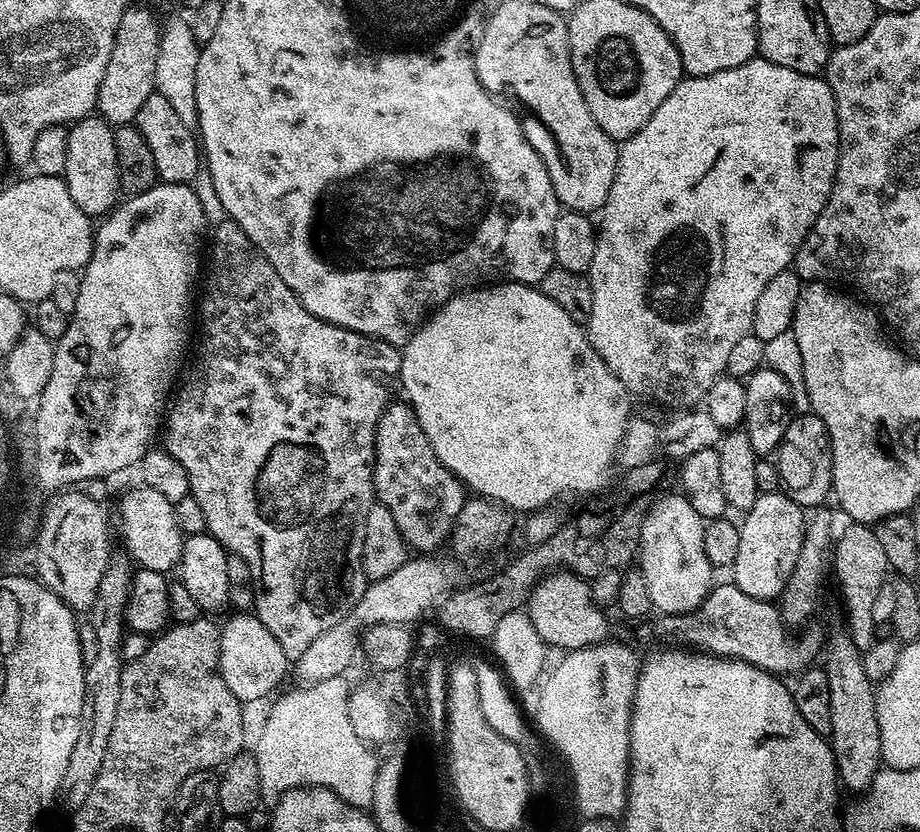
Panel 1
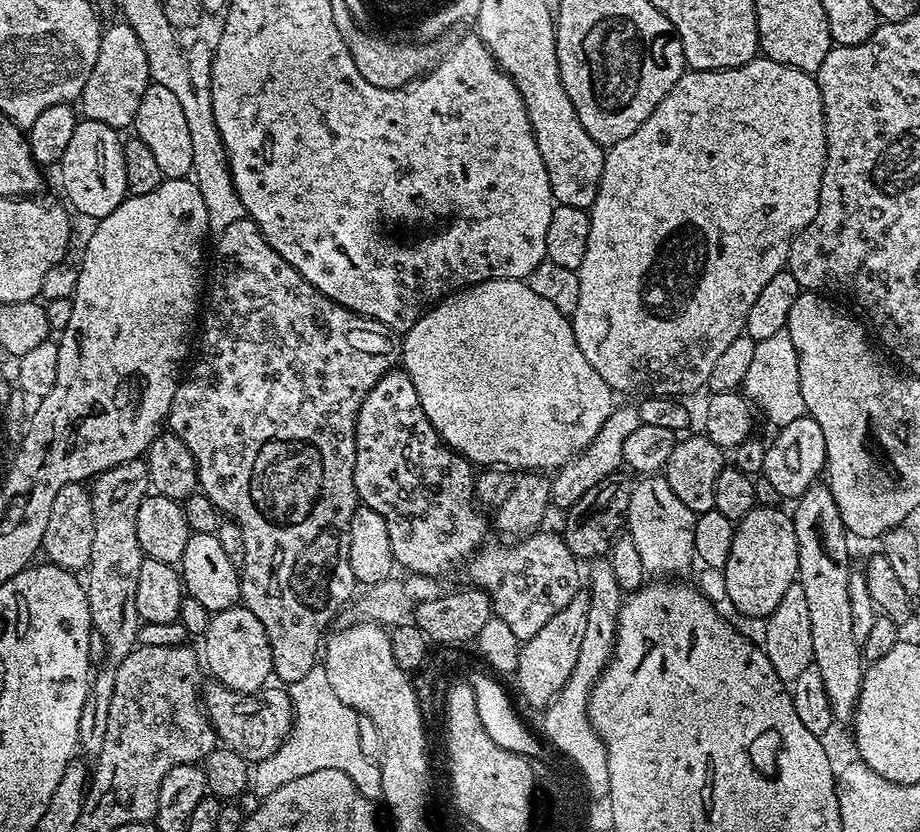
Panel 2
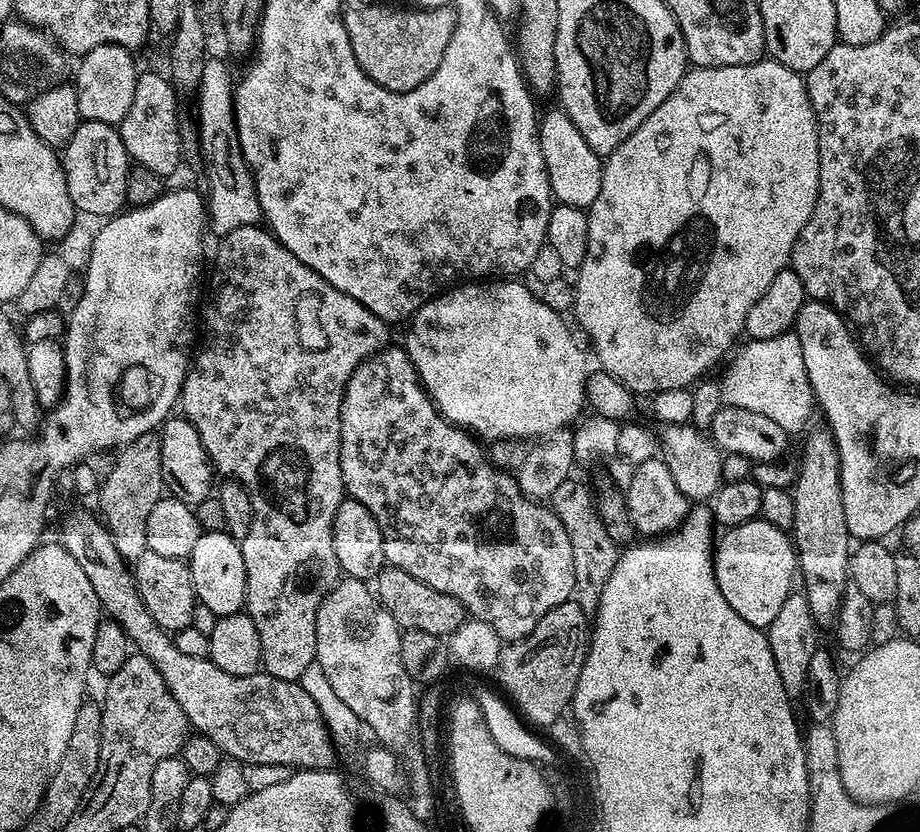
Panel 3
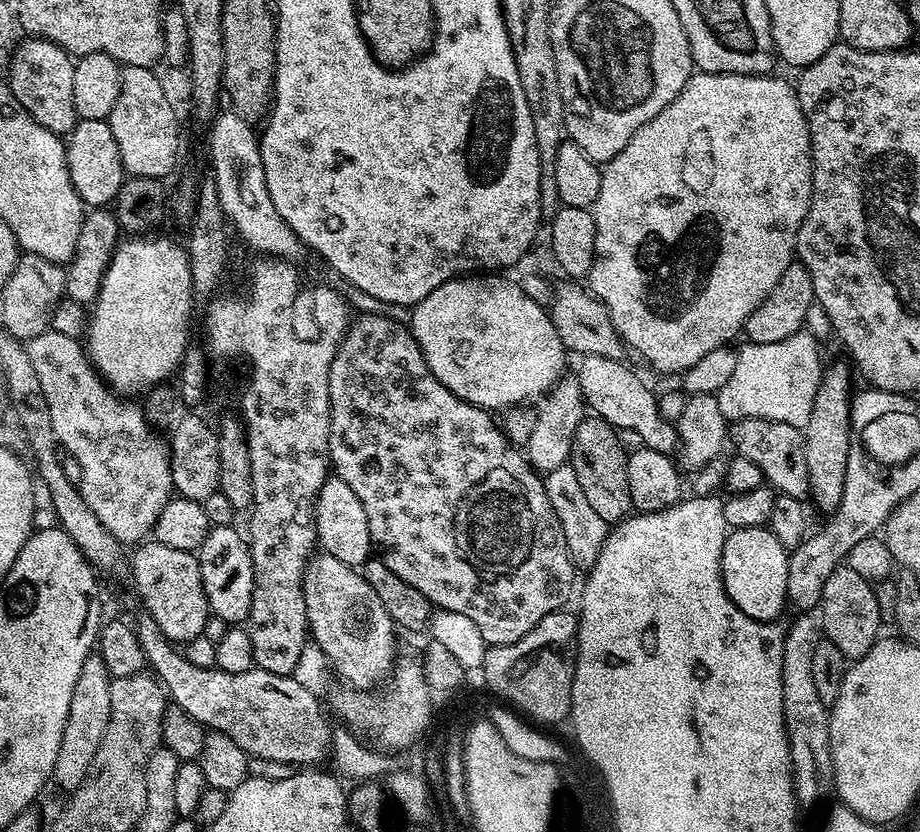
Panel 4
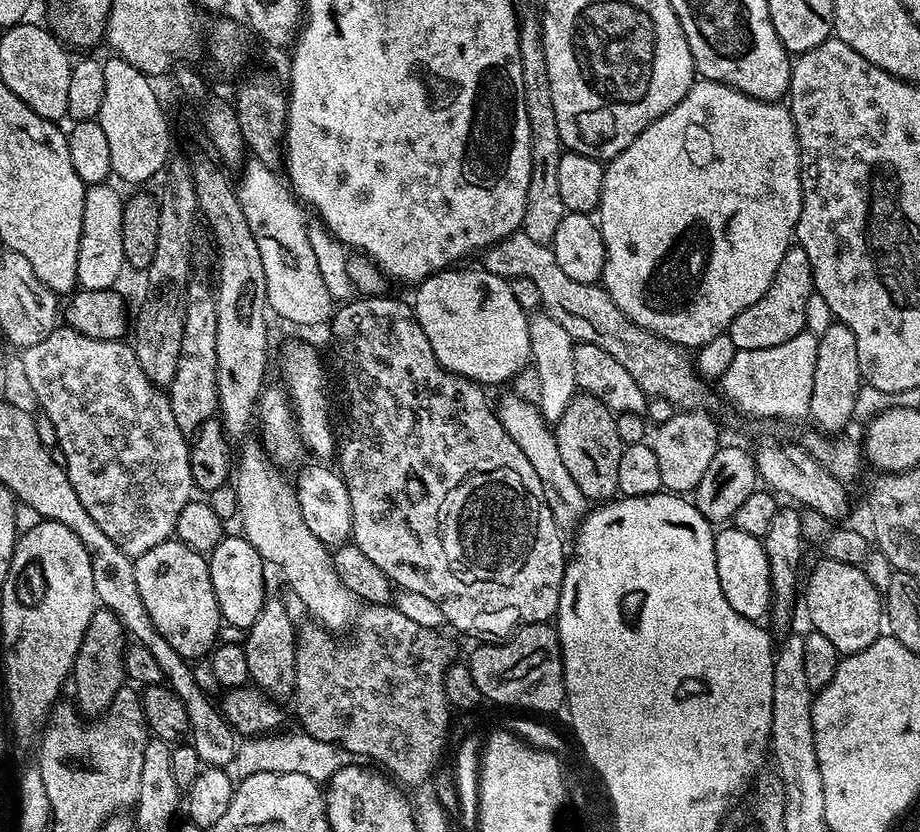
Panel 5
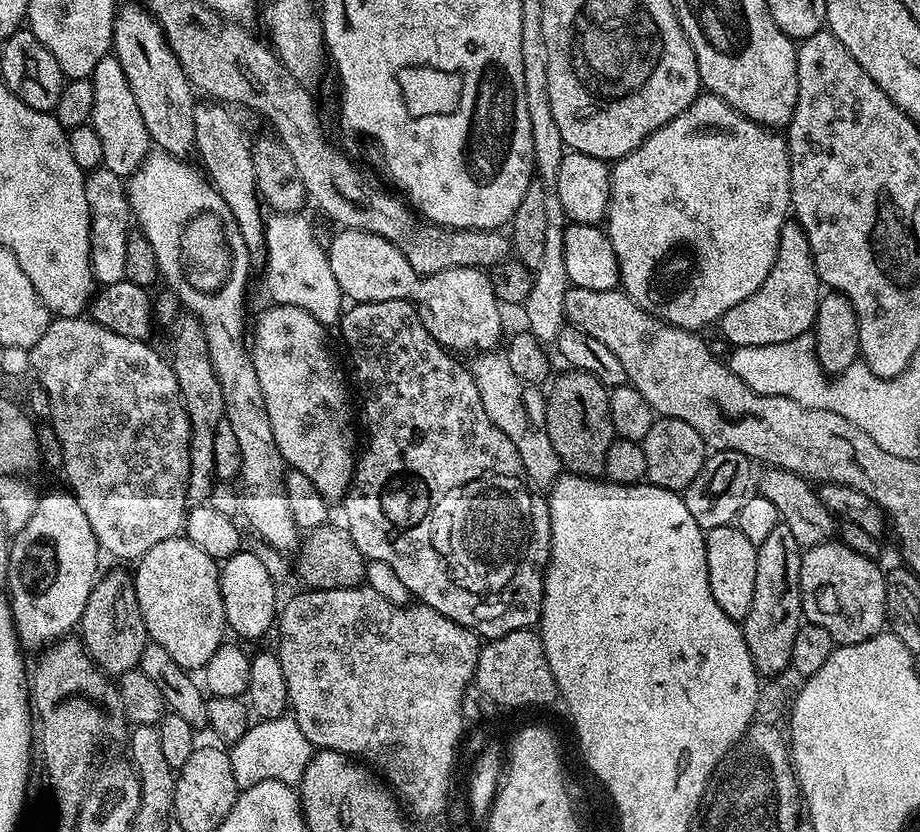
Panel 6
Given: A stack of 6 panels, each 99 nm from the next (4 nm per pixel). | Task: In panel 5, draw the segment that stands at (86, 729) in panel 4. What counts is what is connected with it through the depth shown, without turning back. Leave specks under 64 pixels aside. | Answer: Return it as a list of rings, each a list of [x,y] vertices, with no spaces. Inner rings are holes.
[[[98,610],[86,626],[82,646],[72,663],[70,684],[76,687],[75,707],[84,718],[99,718],[107,712],[114,694],[125,687],[124,656],[126,651],[126,633],[122,622],[107,610]]]

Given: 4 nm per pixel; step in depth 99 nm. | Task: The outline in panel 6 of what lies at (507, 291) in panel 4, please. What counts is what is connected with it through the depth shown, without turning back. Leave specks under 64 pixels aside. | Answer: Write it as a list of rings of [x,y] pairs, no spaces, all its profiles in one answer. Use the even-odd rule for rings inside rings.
[[[447,268],[438,274],[430,274],[419,281],[414,295],[416,312],[422,318],[422,326],[445,350],[453,353],[479,354],[495,349],[504,332],[504,320],[500,317],[502,305],[492,289],[492,277],[478,268]]]

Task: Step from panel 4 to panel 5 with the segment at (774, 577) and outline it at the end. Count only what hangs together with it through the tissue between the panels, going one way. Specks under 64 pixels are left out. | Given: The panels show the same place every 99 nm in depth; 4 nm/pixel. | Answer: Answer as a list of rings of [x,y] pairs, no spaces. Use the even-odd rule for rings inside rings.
[[[731,526],[721,527],[714,538],[714,558],[718,566],[718,582],[722,582],[726,602],[730,602],[730,606],[734,606],[742,618],[750,618],[753,622],[763,621],[760,619],[763,616],[765,619],[772,607],[770,562],[766,558],[763,539]]]

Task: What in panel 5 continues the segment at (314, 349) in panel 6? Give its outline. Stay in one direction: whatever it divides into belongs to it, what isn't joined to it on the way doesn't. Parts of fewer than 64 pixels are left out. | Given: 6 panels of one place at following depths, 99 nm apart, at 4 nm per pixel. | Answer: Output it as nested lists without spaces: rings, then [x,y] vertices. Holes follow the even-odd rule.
[[[292,344],[284,352],[284,381],[292,411],[296,413],[296,425],[304,440],[304,447],[317,461],[328,462],[337,455],[338,439],[332,433],[332,416],[328,413],[328,396],[324,393],[324,364],[320,356],[308,344]]]

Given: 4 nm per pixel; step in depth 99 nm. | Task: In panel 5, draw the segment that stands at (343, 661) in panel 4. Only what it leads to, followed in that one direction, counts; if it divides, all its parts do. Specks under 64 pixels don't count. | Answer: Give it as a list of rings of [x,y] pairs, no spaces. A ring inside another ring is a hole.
[[[248,438],[239,445],[234,487],[238,494],[238,520],[244,523],[242,535],[258,550],[265,565],[272,567],[273,564],[284,575],[287,591],[302,598],[302,606],[306,606],[308,616],[315,623],[333,634],[347,633],[362,611],[362,601],[342,586],[329,545],[314,538],[310,526],[302,522],[302,510],[298,510],[293,485],[283,475],[285,473],[269,460],[259,439]]]

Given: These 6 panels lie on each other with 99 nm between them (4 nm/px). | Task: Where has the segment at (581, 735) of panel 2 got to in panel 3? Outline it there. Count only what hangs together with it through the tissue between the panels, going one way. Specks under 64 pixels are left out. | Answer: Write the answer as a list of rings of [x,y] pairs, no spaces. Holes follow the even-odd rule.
[[[570,478],[554,490],[550,507],[556,517],[566,526],[566,534],[570,534],[570,551],[574,554],[574,576],[576,577],[576,590],[574,599],[578,606],[586,613],[595,613],[602,590],[614,574],[614,566],[618,562],[621,549],[612,541],[610,534],[606,534],[606,526],[600,521],[596,513],[596,501],[593,493],[588,493],[584,484],[579,484],[576,478]]]

